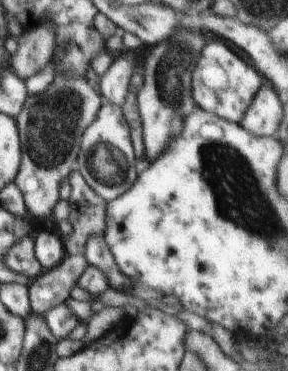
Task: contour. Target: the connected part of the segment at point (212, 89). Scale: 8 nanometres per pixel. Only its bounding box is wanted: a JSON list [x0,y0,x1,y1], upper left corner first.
[192,39,265,124]

